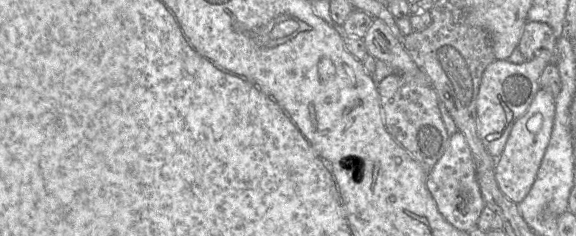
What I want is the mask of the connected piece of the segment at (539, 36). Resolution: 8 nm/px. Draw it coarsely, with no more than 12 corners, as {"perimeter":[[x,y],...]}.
{"perimeter":[[527,21],[517,49],[526,60],[554,64],[558,36]]}

